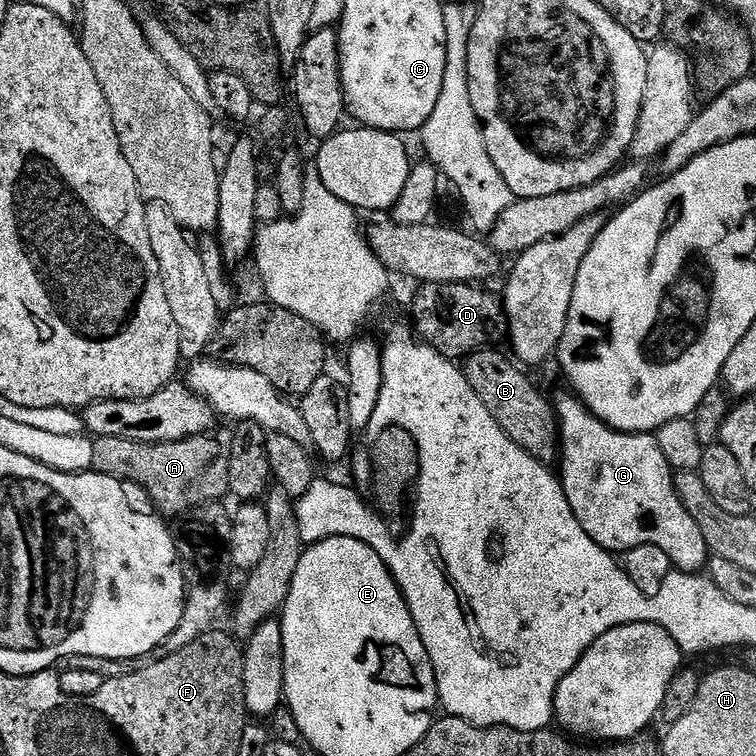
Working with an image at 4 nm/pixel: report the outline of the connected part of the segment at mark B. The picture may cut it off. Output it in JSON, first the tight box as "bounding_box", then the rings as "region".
{"bounding_box":[463,348,560,466],"region":[[[483,348],[480,352],[473,352],[463,361],[464,377],[470,382],[470,386],[474,386],[474,394],[482,398],[482,406],[486,406],[486,410],[494,414],[498,426],[506,430],[511,440],[522,446],[522,450],[526,450],[535,460],[549,466],[555,465],[560,450],[560,437],[553,405],[544,401],[535,382],[524,373],[527,371],[515,359],[505,356],[496,348]]]}

